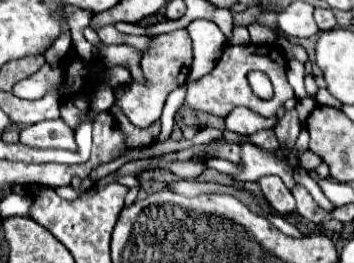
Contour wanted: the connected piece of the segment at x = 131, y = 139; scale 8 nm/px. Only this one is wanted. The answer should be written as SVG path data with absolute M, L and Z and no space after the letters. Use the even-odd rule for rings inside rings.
M116 104L110 108L110 112L112 112L114 118L118 120L118 124L122 126L122 130L124 130L124 134L126 134L128 146L152 144L152 142L158 138L158 134L160 134L160 122L154 122L154 124L150 124L148 128L138 128L138 126L134 126L134 124L126 118L126 114L124 114Z

